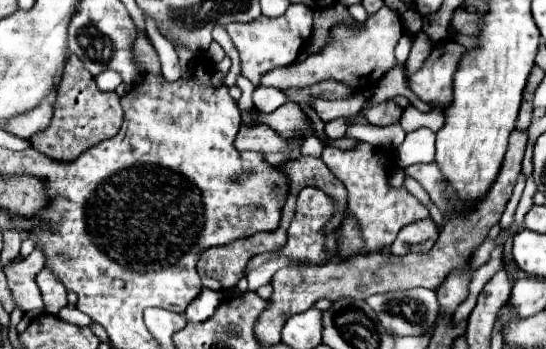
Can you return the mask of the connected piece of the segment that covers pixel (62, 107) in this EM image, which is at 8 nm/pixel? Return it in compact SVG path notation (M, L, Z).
M72 55L64 67L64 75L62 75L62 81L56 91L52 123L44 131L32 135L30 141L40 149L48 147L48 155L52 159L74 161L78 155L82 155L84 151L94 147L94 143L100 143L100 141L116 135L120 125L122 125L122 107L120 107L118 95L102 93L96 87L94 77L80 63L80 59L76 55Z

